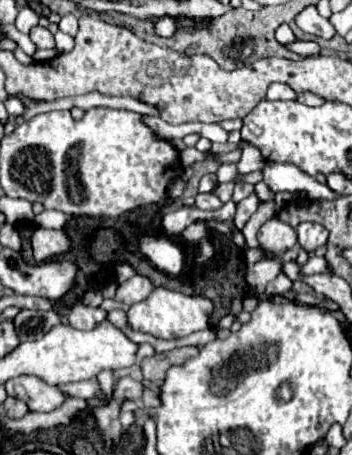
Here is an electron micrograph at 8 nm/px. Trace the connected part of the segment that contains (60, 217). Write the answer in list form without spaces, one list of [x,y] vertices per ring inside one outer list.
[[[43,210],[39,216],[35,216],[35,222],[39,226],[45,228],[53,228],[53,230],[63,230],[63,226],[75,216],[69,216],[65,212],[57,212],[57,210]]]

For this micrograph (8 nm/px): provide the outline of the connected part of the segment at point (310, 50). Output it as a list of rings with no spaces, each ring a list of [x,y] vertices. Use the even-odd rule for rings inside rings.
[[[297,38],[295,42],[285,44],[285,48],[287,48],[289,52],[293,52],[293,54],[299,54],[301,58],[321,54],[321,46],[319,46],[317,42],[313,42],[313,40],[301,40],[301,38]]]

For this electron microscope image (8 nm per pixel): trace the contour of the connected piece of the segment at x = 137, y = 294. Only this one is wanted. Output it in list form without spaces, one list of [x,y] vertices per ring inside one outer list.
[[[135,274],[133,278],[119,284],[113,300],[123,302],[123,304],[135,304],[139,300],[145,300],[151,290],[153,290],[153,284],[145,276]]]

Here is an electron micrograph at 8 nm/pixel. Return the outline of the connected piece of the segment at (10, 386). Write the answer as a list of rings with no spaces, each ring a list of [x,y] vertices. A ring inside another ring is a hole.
[[[17,376],[5,382],[7,396],[23,400],[31,412],[51,412],[63,404],[67,398],[57,390],[57,386],[43,384],[37,376]]]

